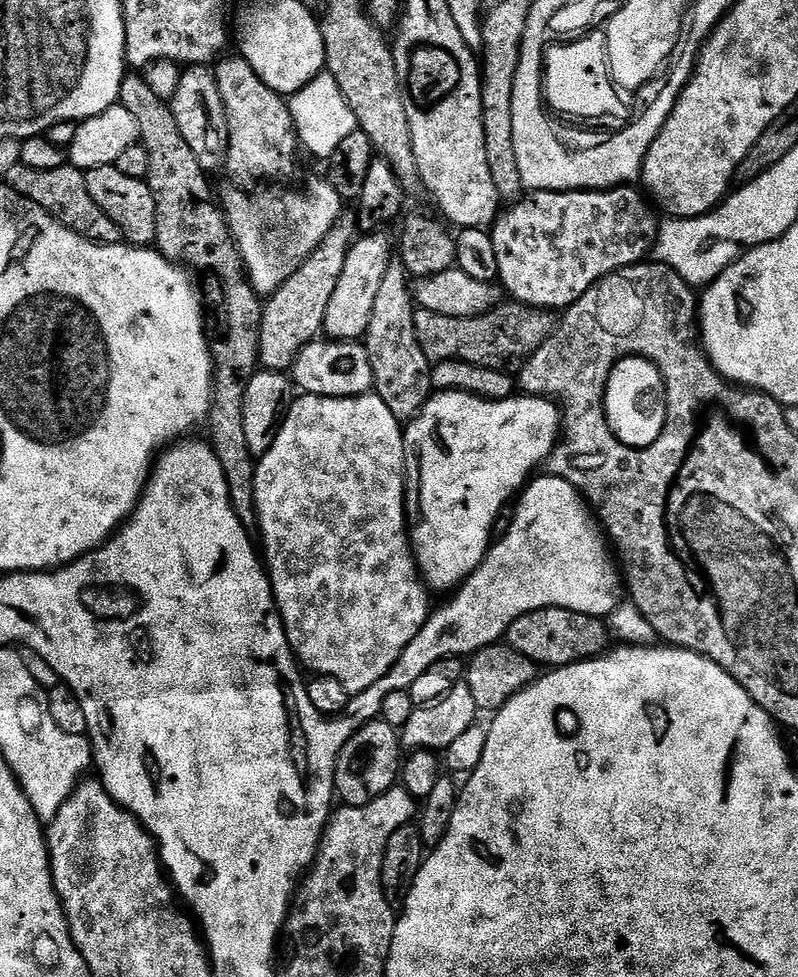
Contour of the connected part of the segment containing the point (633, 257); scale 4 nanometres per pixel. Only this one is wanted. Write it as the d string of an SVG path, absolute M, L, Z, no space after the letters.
M639 187L583 192L534 192L505 207L490 229L498 257L498 283L513 301L531 308L563 310L590 286L619 268L649 259L661 221Z

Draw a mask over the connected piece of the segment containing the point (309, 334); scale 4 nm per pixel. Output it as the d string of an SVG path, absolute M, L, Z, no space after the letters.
M348 210L341 211L340 217L326 238L308 257L300 263L298 270L282 282L282 286L267 297L262 314L262 334L260 335L261 369L270 372L287 373L298 354L307 344L311 344L323 333L326 309L330 307L330 297L342 278L342 266L346 266L346 254L358 239L357 217Z

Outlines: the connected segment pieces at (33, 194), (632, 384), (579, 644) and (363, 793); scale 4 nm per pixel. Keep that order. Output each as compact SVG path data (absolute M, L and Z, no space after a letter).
M18 164L11 167L6 175L6 183L18 194L22 194L30 202L42 206L62 226L66 226L77 236L92 240L95 244L121 243L122 233L120 228L90 198L86 190L86 178L81 169L65 166L58 170L30 170L30 166Z
M628 356L625 360L619 360L616 367L612 369L608 388L604 392L604 413L608 415L608 425L613 436L618 437L623 444L631 448L650 446L662 434L667 409L666 386L660 371L641 356Z
M543 608L522 614L522 618L509 626L506 637L508 647L518 650L518 654L526 654L526 658L538 666L563 666L580 660L595 660L604 655L609 647L608 640L610 633L601 617L565 608Z
M382 719L371 720L366 726L357 728L354 735L340 746L334 762L336 770L335 795L347 806L366 806L382 794L386 794L397 783L402 772L402 745L400 733Z

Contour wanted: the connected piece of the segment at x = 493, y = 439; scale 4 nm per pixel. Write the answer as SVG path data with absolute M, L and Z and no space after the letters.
M436 392L429 396L428 401L414 419L407 421L404 428L404 511L408 513L408 538L412 542L412 555L416 557L416 564L420 567L425 585L433 593L451 593L460 587L474 570L478 570L480 563L487 556L490 545L493 543L492 527L504 508L504 503L515 497L529 483L532 471L543 465L548 456L556 448L562 435L562 412L553 401L542 396L527 394L513 394L505 400L484 400L481 396L466 394L465 392Z

